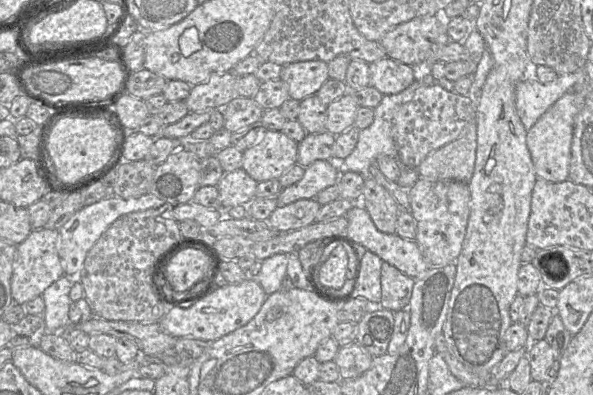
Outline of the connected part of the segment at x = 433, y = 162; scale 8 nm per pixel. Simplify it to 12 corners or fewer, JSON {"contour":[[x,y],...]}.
{"contour":[[476,122],[417,168],[427,180],[468,184]]}

